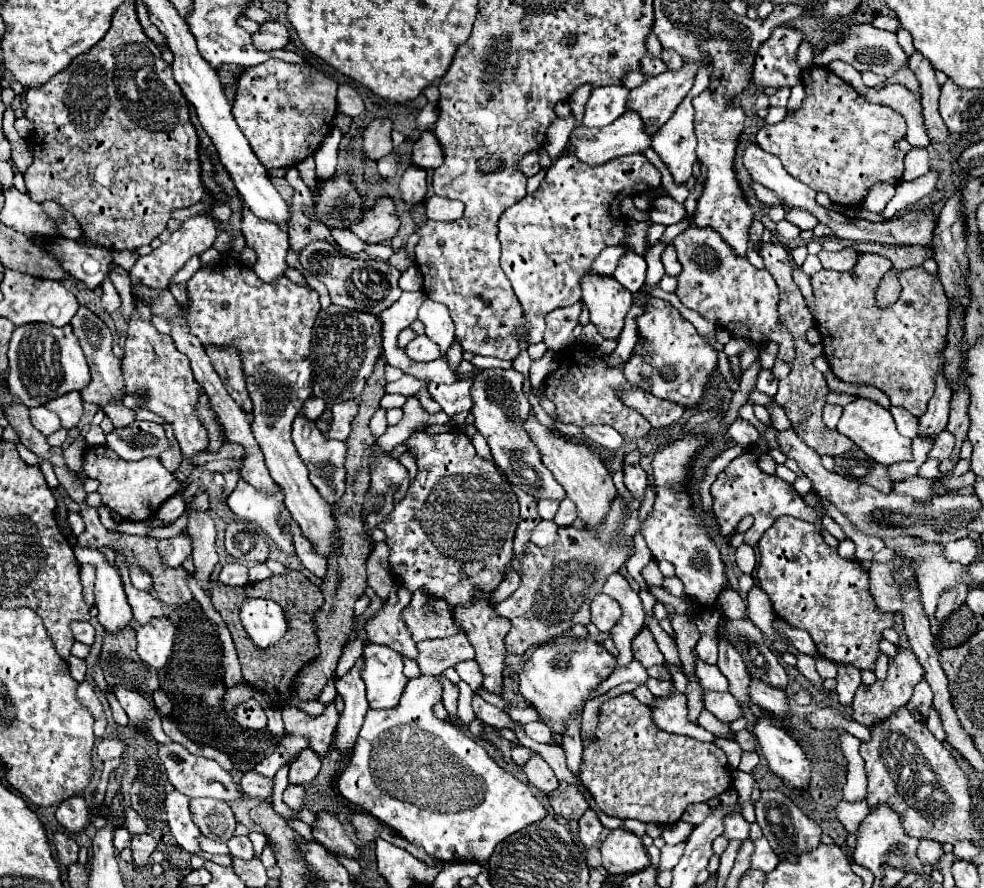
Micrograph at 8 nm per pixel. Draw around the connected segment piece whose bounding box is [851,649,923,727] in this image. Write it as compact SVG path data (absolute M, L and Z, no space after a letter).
M899 649L897 657L893 659L893 663L889 665L889 673L887 673L887 679L883 681L877 681L873 683L871 687L865 687L865 685L859 685L855 697L853 697L853 719L865 727L871 727L871 725L877 725L879 721L885 721L887 717L895 715L897 709L905 707L913 695L913 687L923 679L923 667L919 665L917 657L913 651L905 651L905 649Z

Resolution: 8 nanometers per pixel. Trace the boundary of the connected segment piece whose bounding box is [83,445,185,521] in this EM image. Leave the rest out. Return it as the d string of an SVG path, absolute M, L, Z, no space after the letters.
M105 445L87 449L87 453L83 455L83 471L85 475L99 479L101 485L97 491L103 499L103 505L117 511L123 519L131 519L131 521L151 519L165 499L185 489L185 483L179 483L173 477L173 473L161 465L159 457L147 457L141 461L127 463L113 449Z

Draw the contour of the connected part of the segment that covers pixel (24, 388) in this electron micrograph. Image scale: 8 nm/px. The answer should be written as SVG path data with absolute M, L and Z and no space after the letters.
M31 323L17 327L9 343L9 391L15 403L39 407L69 391L81 391L91 379L87 359L71 325L53 327L47 323Z

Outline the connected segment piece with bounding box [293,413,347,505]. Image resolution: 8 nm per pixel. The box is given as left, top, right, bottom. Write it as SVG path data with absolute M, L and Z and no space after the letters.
M301 413L293 421L293 443L297 447L299 457L309 469L309 481L315 485L315 489L321 493L321 497L327 503L335 505L335 501L345 493L345 467L343 467L345 453L347 453L345 443L325 439L325 435L317 429L317 425L307 417L303 417Z

